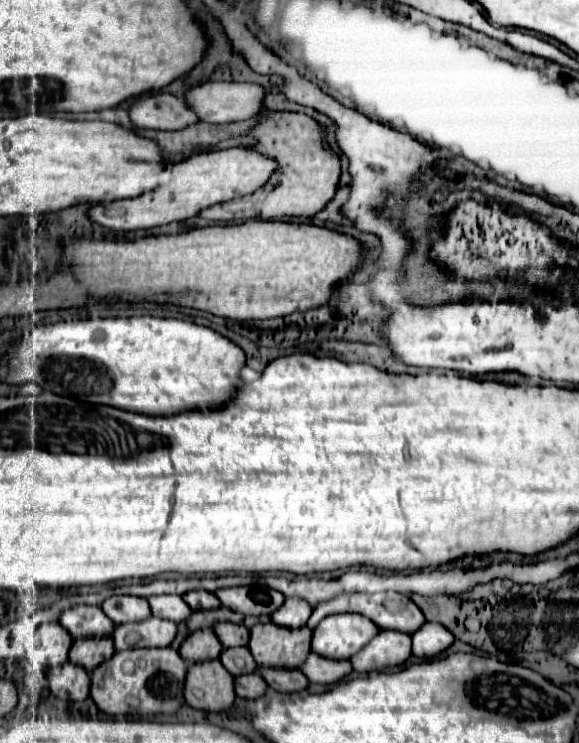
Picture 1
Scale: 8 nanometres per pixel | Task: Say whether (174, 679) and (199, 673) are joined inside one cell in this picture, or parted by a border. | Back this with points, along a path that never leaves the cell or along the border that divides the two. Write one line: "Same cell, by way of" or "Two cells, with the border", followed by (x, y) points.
Two cells, with the border (185, 705), (185, 698), (183, 697), (183, 687), (185, 686), (188, 666)

